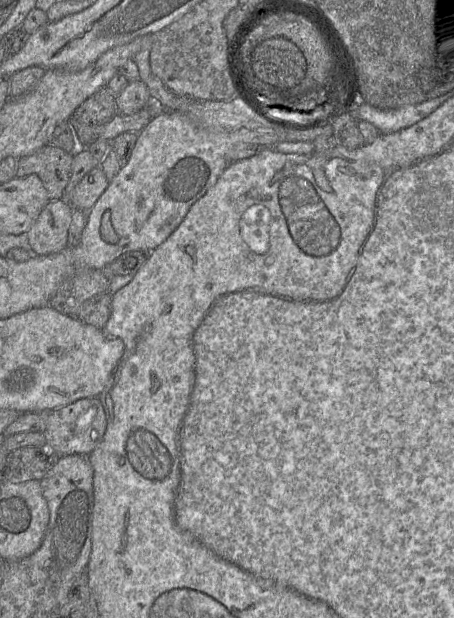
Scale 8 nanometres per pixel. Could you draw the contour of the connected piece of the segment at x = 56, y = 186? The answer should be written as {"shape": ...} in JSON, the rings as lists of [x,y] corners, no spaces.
{"shape":[[[52,144],[18,159],[17,177],[37,175],[50,200],[61,200],[72,172],[73,153]]]}

